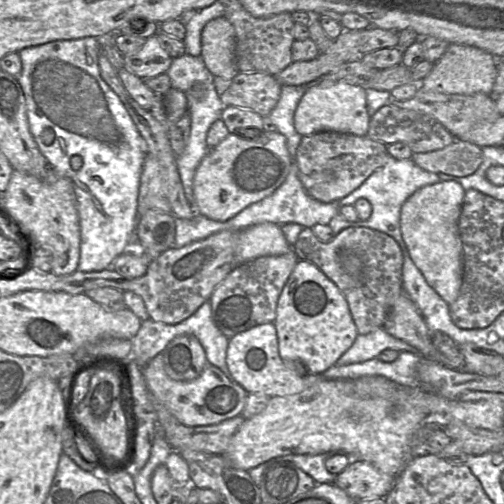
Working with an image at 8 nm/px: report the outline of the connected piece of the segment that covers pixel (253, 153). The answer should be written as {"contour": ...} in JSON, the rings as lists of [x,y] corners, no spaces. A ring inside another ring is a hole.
{"contour":[[[262,131],[254,139],[229,133],[200,162],[193,181],[193,207],[197,214],[225,222],[248,206],[271,195],[287,178],[291,156],[284,135]]]}

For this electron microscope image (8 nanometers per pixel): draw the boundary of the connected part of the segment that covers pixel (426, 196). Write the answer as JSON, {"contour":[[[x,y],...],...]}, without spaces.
{"contour":[[[441,181],[414,192],[402,205],[400,229],[409,255],[427,283],[450,306],[463,283],[463,252],[458,219],[466,191],[455,181]]]}

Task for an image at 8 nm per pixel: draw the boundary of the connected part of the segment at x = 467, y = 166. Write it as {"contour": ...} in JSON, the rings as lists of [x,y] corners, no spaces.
{"contour":[[[456,140],[443,149],[413,153],[411,160],[423,170],[466,177],[474,174],[483,162],[482,148],[462,140]]]}

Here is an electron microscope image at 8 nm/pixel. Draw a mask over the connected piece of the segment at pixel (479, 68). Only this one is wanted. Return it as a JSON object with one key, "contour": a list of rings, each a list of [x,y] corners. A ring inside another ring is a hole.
{"contour":[[[451,43],[442,57],[433,64],[430,73],[419,83],[420,88],[441,94],[493,95],[496,62],[495,56],[480,48]]]}

